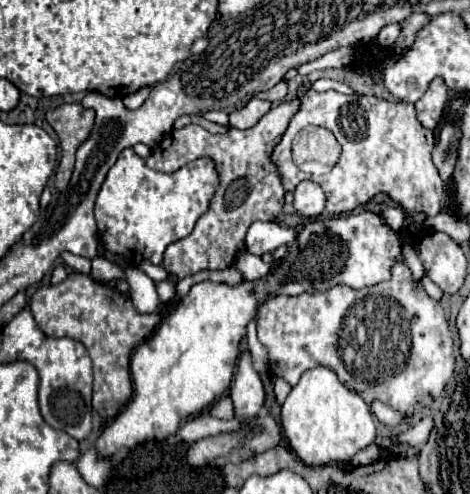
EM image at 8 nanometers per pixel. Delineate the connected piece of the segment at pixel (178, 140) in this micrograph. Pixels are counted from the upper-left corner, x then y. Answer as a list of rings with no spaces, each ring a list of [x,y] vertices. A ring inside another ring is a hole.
[[[298,99],[280,103],[278,107],[272,107],[254,127],[250,129],[236,129],[230,127],[226,133],[214,135],[200,125],[186,125],[182,129],[176,129],[168,133],[150,153],[146,159],[146,165],[156,171],[176,171],[178,167],[184,167],[188,161],[196,161],[200,157],[210,157],[216,165],[218,173],[218,187],[214,197],[210,199],[208,211],[196,221],[194,231],[168,245],[164,253],[162,267],[182,279],[188,275],[194,275],[198,271],[222,271],[234,265],[234,257],[244,249],[244,237],[248,227],[254,221],[274,221],[284,205],[284,187],[278,175],[278,167],[272,163],[272,151],[280,143],[288,121],[296,113],[296,107],[300,105]]]

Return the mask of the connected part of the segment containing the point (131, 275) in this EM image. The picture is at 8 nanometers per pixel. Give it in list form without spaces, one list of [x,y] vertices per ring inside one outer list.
[[[128,267],[126,275],[124,275],[128,287],[130,287],[130,297],[136,305],[136,309],[140,313],[152,313],[158,309],[160,299],[156,293],[156,285],[152,283],[152,279],[148,279],[140,269],[136,267]]]

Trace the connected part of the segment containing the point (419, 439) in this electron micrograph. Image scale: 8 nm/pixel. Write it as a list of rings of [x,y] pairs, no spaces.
[[[428,415],[424,419],[420,419],[414,427],[410,427],[406,433],[400,433],[398,435],[398,443],[408,443],[412,447],[422,447],[426,441],[428,441],[428,435],[434,427],[434,419]]]

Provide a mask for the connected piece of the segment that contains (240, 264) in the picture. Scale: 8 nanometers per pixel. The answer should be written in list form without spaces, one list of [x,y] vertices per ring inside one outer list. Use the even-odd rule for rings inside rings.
[[[242,251],[238,257],[236,257],[236,269],[242,273],[242,277],[246,281],[256,281],[264,275],[268,275],[270,271],[270,265],[264,263],[258,255],[252,255],[248,251]]]

